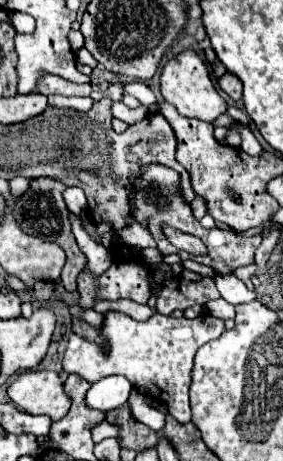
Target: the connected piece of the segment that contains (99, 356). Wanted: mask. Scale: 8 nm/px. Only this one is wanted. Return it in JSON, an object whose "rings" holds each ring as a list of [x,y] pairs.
{"rings":[[[108,310],[106,322],[100,328],[106,340],[106,350],[100,344],[90,342],[78,334],[70,334],[68,348],[64,352],[64,372],[78,374],[90,384],[98,382],[110,374],[122,374],[136,388],[148,388],[152,396],[162,400],[170,414],[178,422],[190,420],[189,372],[194,366],[194,354],[202,344],[218,338],[224,332],[220,318],[202,314],[194,320],[172,318],[162,314],[152,314],[146,322],[138,322],[122,312]]]}

